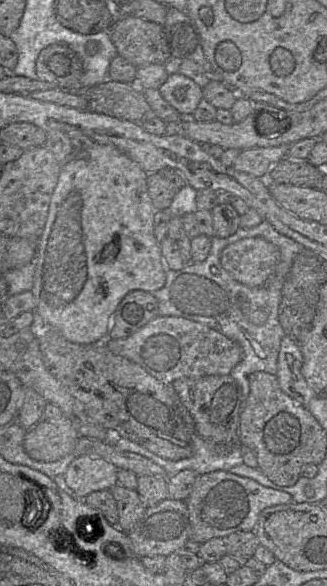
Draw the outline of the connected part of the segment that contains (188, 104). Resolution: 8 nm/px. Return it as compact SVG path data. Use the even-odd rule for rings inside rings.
M173 70L158 91L182 117L191 118L203 99L202 89L190 78Z

